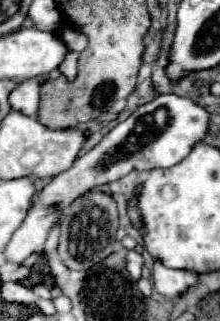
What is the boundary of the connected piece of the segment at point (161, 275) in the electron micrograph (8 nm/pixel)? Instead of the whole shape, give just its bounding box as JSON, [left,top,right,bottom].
[153,260,199,298]

